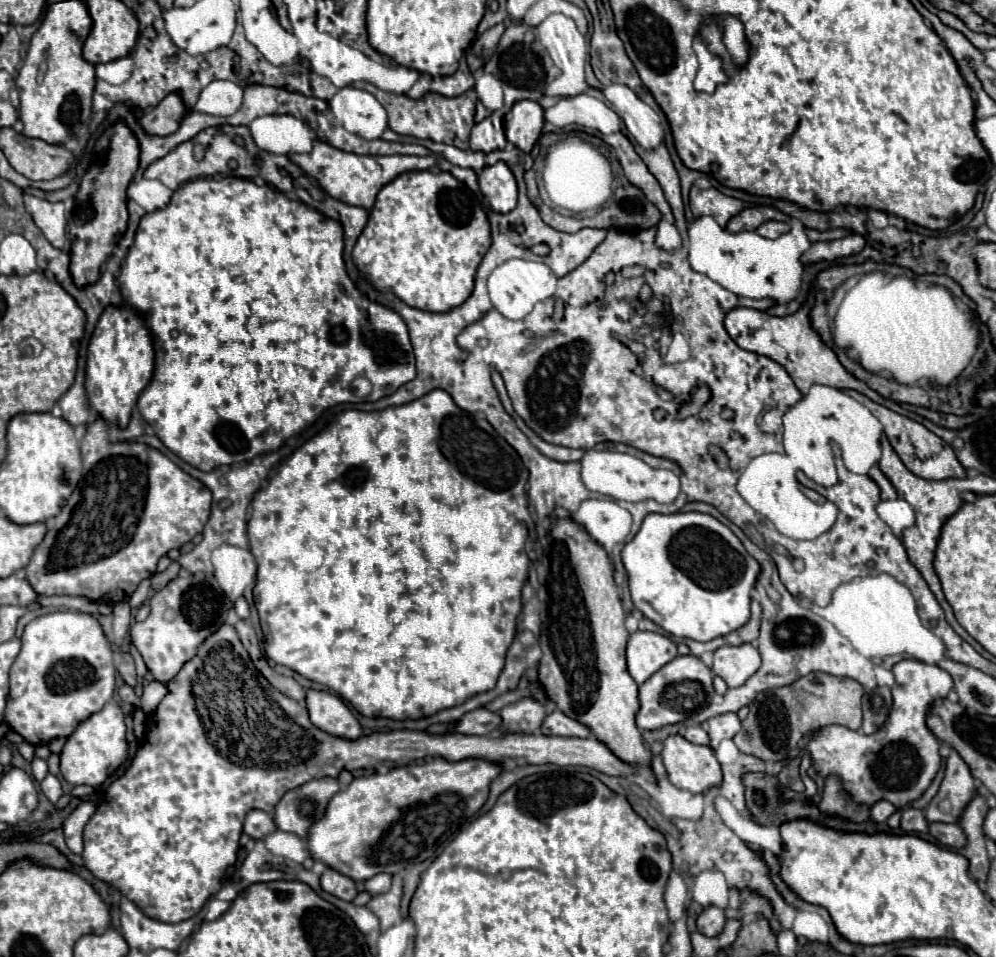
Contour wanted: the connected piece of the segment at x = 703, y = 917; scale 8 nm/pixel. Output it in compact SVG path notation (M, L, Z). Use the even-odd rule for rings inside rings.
M705 907L703 913L697 917L697 929L707 937L719 935L723 927L725 927L725 911L719 907Z

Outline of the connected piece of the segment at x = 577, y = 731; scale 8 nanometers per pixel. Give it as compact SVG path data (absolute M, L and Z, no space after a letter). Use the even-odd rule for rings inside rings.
M559 709L553 711L551 715L545 717L543 725L541 725L541 733L543 735L563 735L563 737L581 737L587 739L591 737L591 731L581 725L575 719L569 719L565 713L561 713Z

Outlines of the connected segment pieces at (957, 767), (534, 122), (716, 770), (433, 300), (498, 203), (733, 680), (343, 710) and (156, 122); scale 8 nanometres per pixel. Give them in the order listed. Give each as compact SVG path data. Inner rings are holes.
M951 749L951 755L947 757L947 769L945 769L945 779L941 783L939 793L933 797L929 807L925 809L925 819L929 823L933 821L943 821L943 823L957 823L963 809L967 803L973 799L977 787L975 779L969 771L969 765L959 757L955 749ZM947 799L951 809L945 813L939 809L939 803Z
M537 101L515 103L509 115L505 115L505 137L529 153L543 129L543 107Z
M669 735L661 751L661 761L669 781L677 789L699 795L721 785L721 765L707 745L695 745L681 735Z
M415 171L399 175L379 191L377 201L369 211L365 231L353 249L353 261L359 273L369 279L377 291L387 289L409 307L443 313L467 301L475 285L475 271L489 247L489 221L481 205L471 197L471 191L463 189L463 183L451 173Z
M505 163L485 167L479 175L479 189L497 213L509 213L517 205L517 183Z
M743 643L739 647L719 647L713 657L713 673L723 677L729 687L741 687L757 669L761 667L761 657L757 647Z
M307 691L307 709L311 715L311 723L321 727L321 731L329 735L337 735L343 739L359 739L363 729L359 721L353 717L349 707L327 691Z
M169 93L157 107L145 111L141 125L151 135L171 135L179 129L181 119L187 115L185 101L179 93Z

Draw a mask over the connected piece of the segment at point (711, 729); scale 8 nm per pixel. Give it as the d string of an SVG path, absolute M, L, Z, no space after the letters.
M725 713L725 715L717 715L713 719L707 721L707 733L711 739L711 747L715 749L723 739L731 739L737 731L741 729L741 721L737 719L735 713Z

